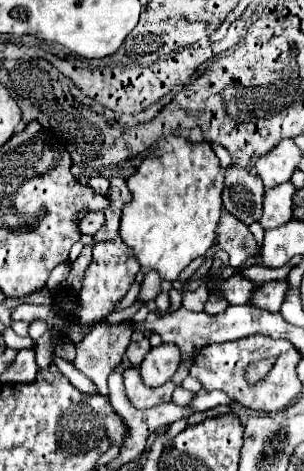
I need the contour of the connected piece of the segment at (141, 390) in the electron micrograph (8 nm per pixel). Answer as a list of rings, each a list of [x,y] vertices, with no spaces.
[[[127,367],[123,371],[123,379],[125,379],[125,393],[127,393],[129,401],[137,409],[149,409],[149,407],[157,407],[161,403],[171,401],[173,389],[177,387],[173,381],[167,381],[165,385],[161,385],[157,389],[147,387],[141,381],[141,375],[139,375],[139,369],[137,367]]]

